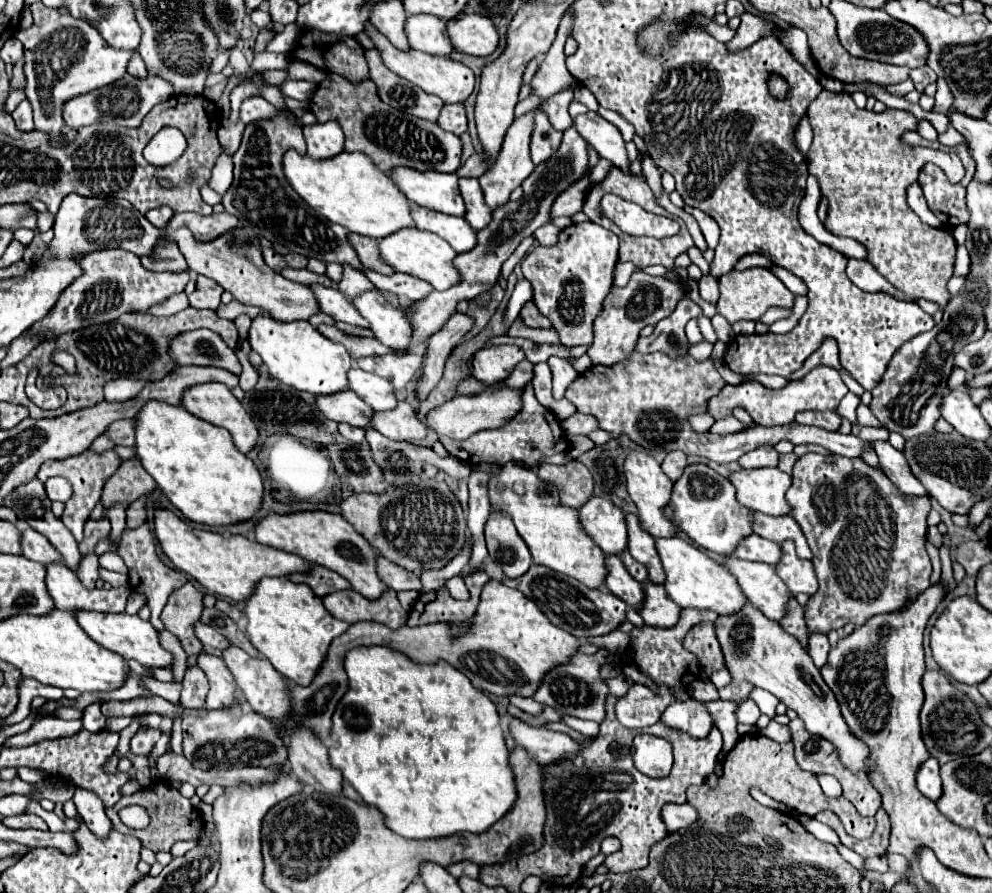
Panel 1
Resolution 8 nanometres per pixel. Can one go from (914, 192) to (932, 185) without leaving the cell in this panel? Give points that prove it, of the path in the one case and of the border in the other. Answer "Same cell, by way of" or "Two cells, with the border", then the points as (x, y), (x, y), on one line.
Two cells, with the border (918, 180), (929, 209), (944, 226)

